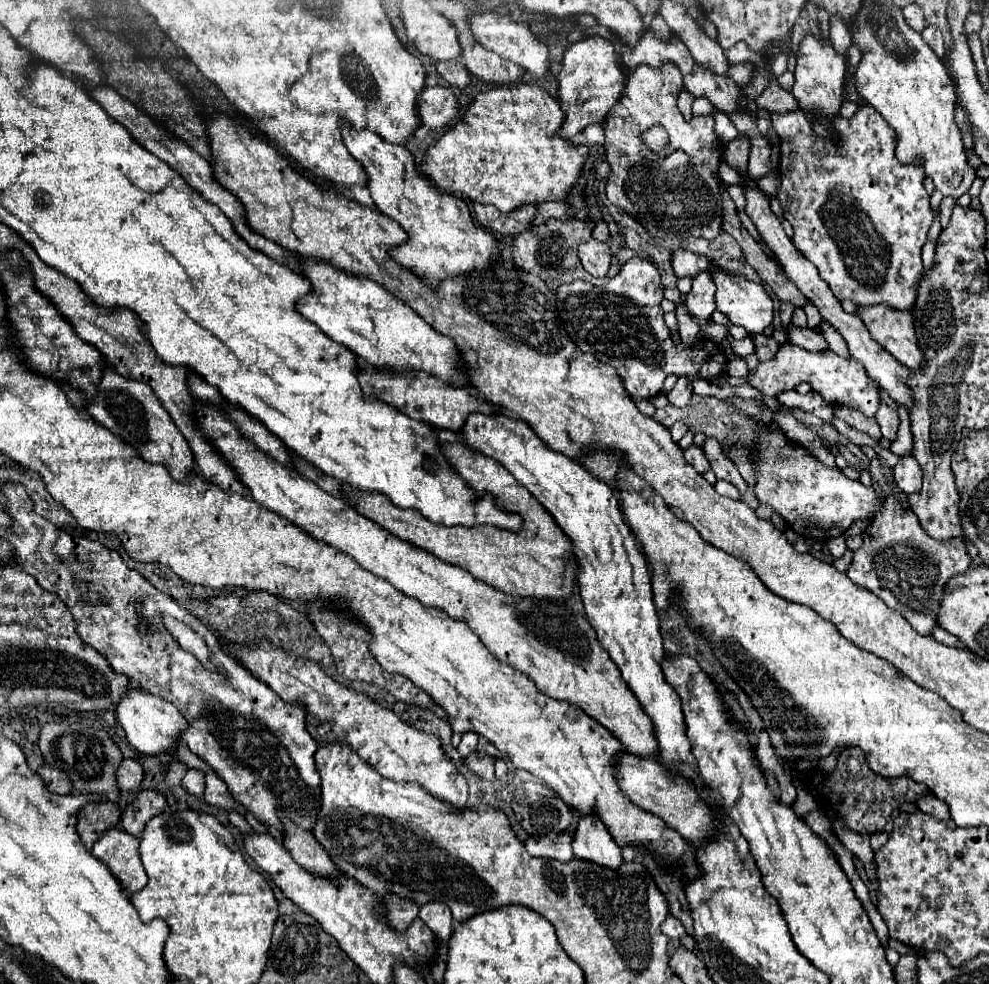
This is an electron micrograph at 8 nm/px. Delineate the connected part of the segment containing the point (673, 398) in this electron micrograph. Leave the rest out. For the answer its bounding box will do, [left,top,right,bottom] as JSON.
[668,377,692,407]

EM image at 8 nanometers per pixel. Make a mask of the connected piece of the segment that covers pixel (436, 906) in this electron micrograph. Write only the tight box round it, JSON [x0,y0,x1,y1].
[420,901,454,943]

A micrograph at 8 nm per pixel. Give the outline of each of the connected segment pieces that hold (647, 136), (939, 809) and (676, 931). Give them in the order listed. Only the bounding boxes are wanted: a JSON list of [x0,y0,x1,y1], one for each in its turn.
[[644,129,668,149],[916,795,950,821],[662,915,686,939]]

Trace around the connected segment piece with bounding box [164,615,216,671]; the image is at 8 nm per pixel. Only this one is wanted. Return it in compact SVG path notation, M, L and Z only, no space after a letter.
M168 615L164 617L164 623L166 623L168 631L174 633L174 637L178 639L178 643L180 643L182 649L186 649L186 651L190 651L192 655L196 655L206 669L210 669L210 671L216 669L216 667L210 663L210 651L208 651L208 647L206 647L206 643L204 643L202 637L198 637L188 625L184 625L184 623L168 617Z

